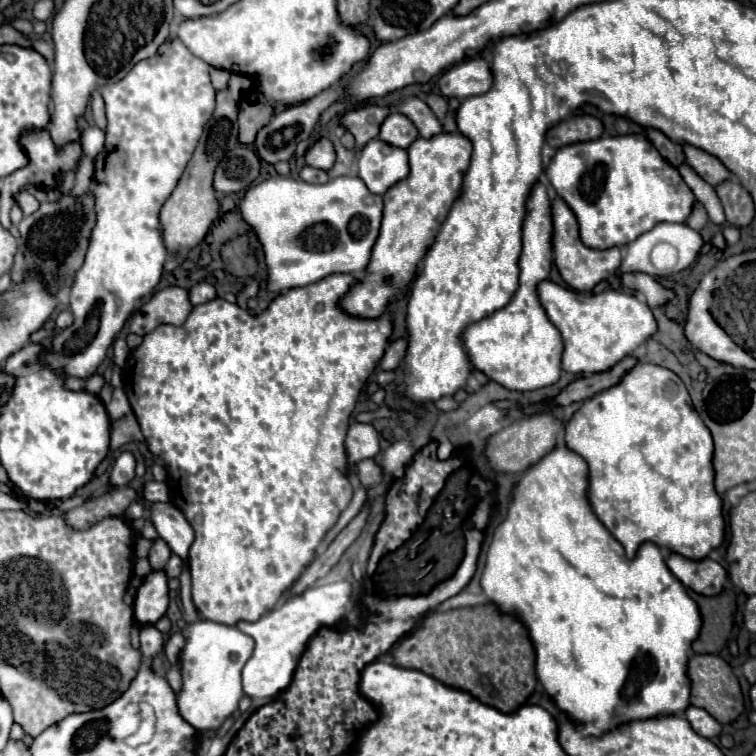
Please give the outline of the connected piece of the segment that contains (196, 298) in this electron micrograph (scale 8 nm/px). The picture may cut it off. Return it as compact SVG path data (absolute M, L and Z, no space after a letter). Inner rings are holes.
M198 282L196 286L190 288L190 302L196 306L196 304L204 304L204 302L210 302L216 298L216 290L212 284L208 282Z

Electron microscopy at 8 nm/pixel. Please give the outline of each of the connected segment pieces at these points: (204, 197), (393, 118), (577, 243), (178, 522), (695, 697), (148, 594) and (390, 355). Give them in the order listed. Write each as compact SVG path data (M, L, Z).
M232 74L230 88L224 90L224 92L218 92L214 116L204 126L204 134L198 142L198 148L196 148L192 160L188 162L178 186L174 188L174 192L170 194L170 198L164 202L164 206L160 210L162 238L164 238L164 244L166 244L166 250L174 256L182 250L190 250L190 248L198 246L204 240L208 228L212 226L212 222L218 216L220 206L218 206L218 200L216 200L216 194L214 194L214 186L212 186L214 170L216 170L218 162L222 160L222 156L238 144L238 124L236 124L238 106L236 106L236 102L240 100L242 92L246 92L250 88L250 84L252 82L250 82L248 76Z
M398 112L390 114L380 128L380 140L396 148L408 148L416 138L418 138L416 126L404 114Z
M556 198L556 200L552 202L552 220L554 220L554 236L552 236L554 262L556 262L556 268L558 268L558 272L562 274L564 282L566 282L568 286L572 286L572 288L578 290L578 292L592 290L598 282L610 278L610 276L620 268L620 262L622 262L620 248L618 248L618 246L606 248L606 250L588 248L588 246L580 240L578 224L576 224L574 212L572 212L572 210L564 204L564 200L560 200L560 198Z
M154 504L150 510L152 524L156 526L160 538L168 542L174 554L178 554L182 560L188 558L188 550L194 542L194 530L184 518L184 514L174 508L172 504Z
M690 656L690 680L692 680L692 696L690 704L704 708L710 716L714 716L718 722L728 724L734 722L744 712L744 696L740 690L740 682L736 674L732 672L730 664L724 662L720 656Z
M154 570L146 576L138 588L134 600L134 620L144 624L154 624L166 614L168 608L168 576L164 570Z
M400 338L400 340L392 342L392 344L386 348L384 358L380 360L380 368L382 368L382 370L388 370L388 372L396 370L396 368L400 366L404 354L406 354L406 346L408 346L408 344L406 344L406 338Z

